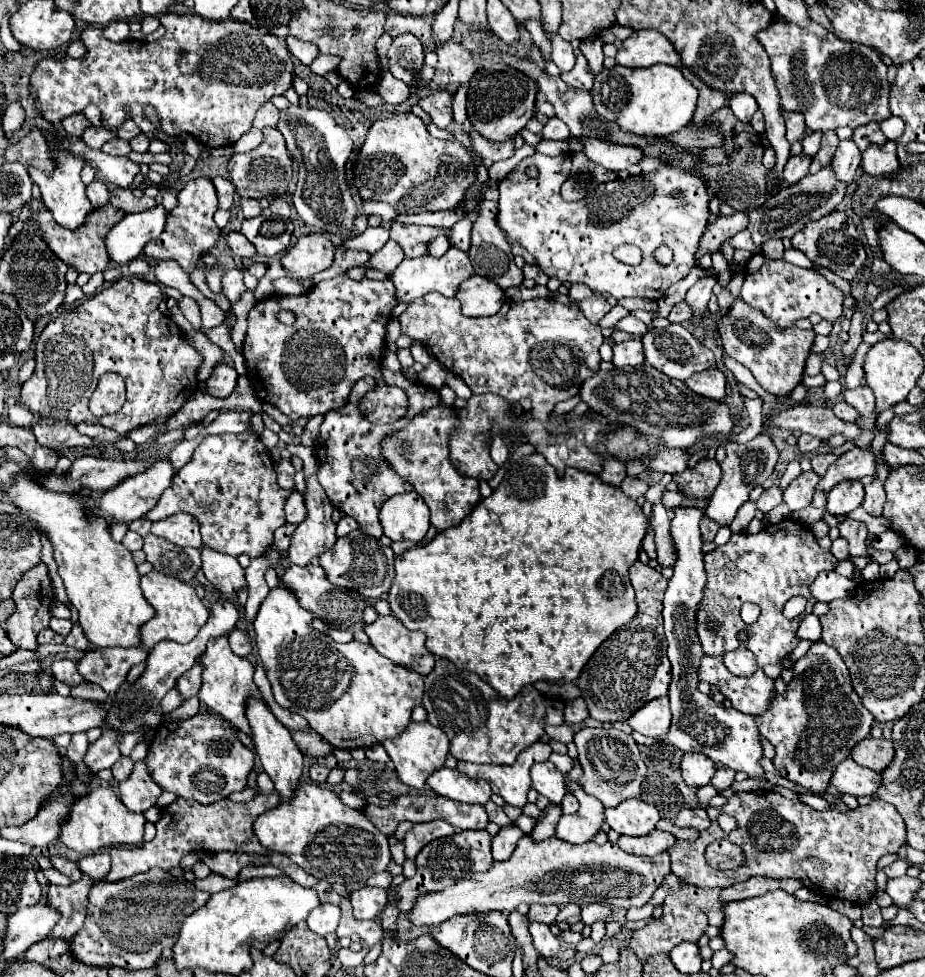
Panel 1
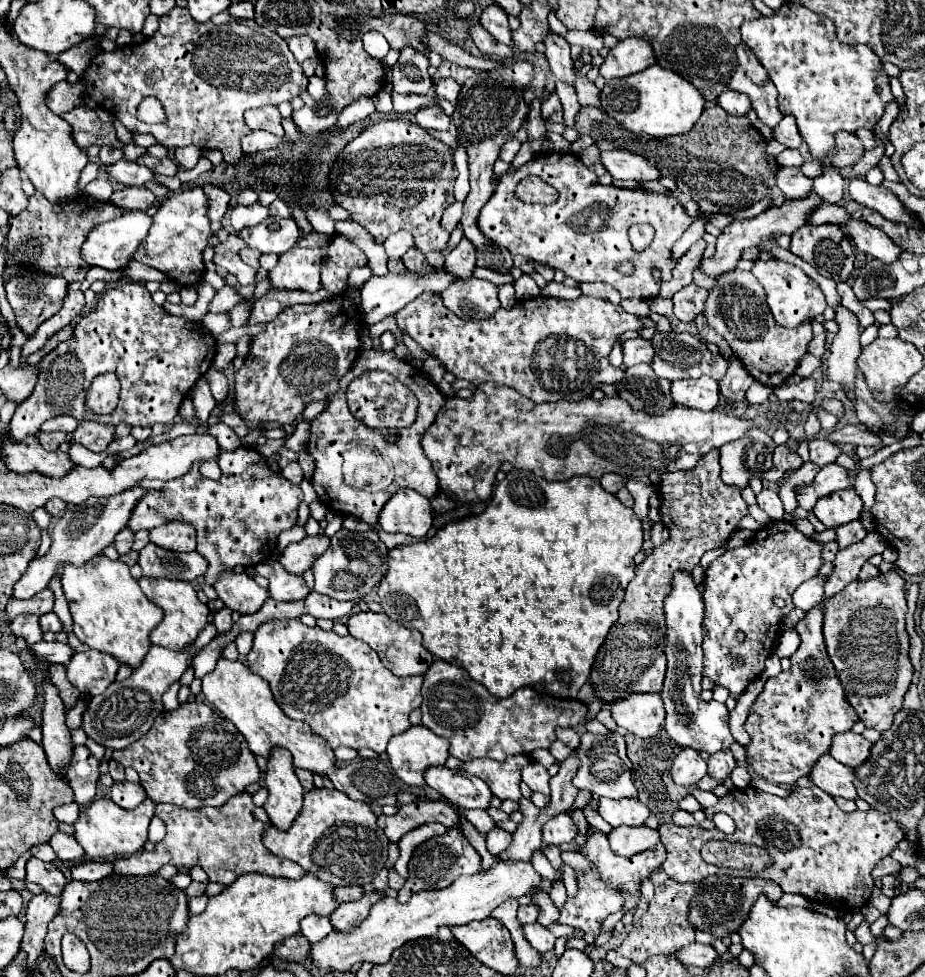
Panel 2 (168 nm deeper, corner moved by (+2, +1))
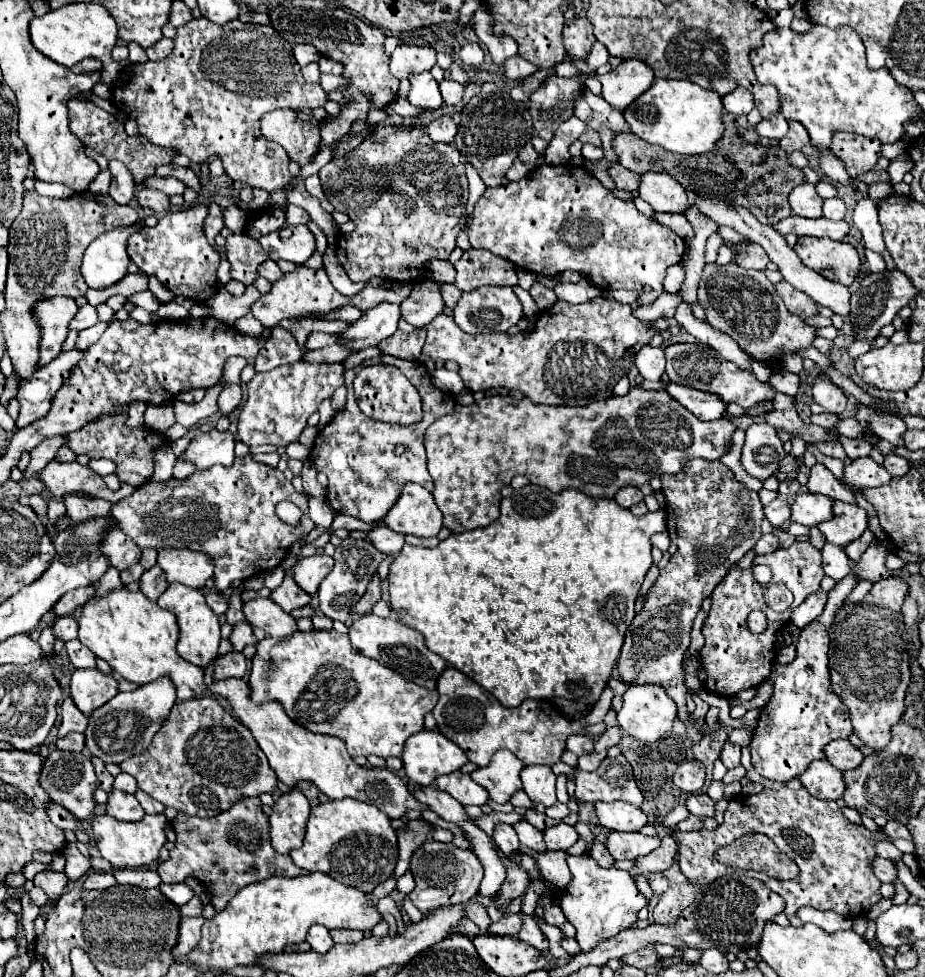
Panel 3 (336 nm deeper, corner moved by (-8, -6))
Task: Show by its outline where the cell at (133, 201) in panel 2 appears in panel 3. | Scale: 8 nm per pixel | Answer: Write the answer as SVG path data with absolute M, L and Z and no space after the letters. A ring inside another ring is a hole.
M142 188L142 190L136 194L136 202L138 202L140 208L150 208L150 210L154 210L156 214L160 214L160 212L164 212L164 210L170 208L168 196L162 194L162 192L158 192L158 190L146 190L146 188Z

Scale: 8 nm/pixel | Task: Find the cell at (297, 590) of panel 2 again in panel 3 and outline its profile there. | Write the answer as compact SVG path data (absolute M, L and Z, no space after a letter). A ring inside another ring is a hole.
M290 574L284 576L282 584L272 592L272 600L282 606L286 612L292 612L294 608L302 608L306 604L310 604L312 596L308 592L304 592L294 580Z

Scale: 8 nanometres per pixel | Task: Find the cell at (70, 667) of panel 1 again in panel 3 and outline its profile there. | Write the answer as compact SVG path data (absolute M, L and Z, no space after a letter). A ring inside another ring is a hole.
M70 696L62 702L60 708L62 708L62 722L58 728L60 736L66 736L68 732L84 732L88 728L88 716L78 710Z

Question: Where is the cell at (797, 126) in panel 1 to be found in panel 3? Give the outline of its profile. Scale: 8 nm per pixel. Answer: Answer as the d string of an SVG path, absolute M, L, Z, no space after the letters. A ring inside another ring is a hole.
M790 122L788 134L780 140L780 148L784 148L786 152L800 150L800 152L804 152L806 156L814 154L814 148L812 148L812 144L810 144L810 138L806 136L806 128L802 128L802 124L798 124L798 122Z

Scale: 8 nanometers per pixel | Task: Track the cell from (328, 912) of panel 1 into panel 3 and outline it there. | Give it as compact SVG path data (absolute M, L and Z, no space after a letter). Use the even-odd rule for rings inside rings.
M312 926L308 930L308 936L306 936L306 942L312 946L312 950L324 954L328 952L332 946L334 946L334 940L330 936L330 930L326 926Z

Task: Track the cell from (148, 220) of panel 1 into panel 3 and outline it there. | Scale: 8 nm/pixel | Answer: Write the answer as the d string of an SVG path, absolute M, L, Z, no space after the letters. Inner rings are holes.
M144 220L132 226L118 226L94 238L84 252L82 276L90 288L106 288L128 274L130 256L126 252L128 238L144 230Z

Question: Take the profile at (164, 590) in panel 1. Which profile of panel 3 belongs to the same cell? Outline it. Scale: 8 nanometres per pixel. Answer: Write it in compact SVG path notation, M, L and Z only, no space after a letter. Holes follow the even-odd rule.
M170 584L166 588L166 592L156 600L156 604L164 610L170 610L176 618L178 618L178 626L180 626L180 638L176 644L178 654L188 660L190 664L196 666L206 666L218 652L218 644L220 644L220 624L218 624L218 616L206 606L204 602L204 594L198 588L188 588L184 584Z

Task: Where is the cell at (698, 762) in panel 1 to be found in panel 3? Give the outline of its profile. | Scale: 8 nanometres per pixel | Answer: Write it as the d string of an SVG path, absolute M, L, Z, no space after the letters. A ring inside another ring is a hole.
M690 760L690 762L684 762L678 766L676 774L674 774L674 784L684 790L684 792L700 792L704 782L706 782L706 766L698 760Z

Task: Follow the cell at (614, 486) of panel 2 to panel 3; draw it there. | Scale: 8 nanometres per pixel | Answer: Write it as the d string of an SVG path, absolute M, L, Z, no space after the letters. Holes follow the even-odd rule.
M624 486L624 488L620 488L618 494L614 496L614 500L616 500L622 508L630 508L632 504L640 502L642 498L644 498L644 494L642 494L642 490L636 488L636 486Z

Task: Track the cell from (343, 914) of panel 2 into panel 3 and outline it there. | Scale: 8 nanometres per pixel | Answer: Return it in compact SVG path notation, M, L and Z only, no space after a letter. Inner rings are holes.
M330 930L334 942L360 942L364 938L362 930Z

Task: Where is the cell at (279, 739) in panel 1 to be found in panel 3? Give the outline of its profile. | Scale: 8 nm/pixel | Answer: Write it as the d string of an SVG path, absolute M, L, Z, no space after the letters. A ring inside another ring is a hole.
M292 786L290 792L282 794L272 808L272 846L282 854L288 854L292 848L300 848L306 834L306 822L310 816L308 798L302 794L302 790Z

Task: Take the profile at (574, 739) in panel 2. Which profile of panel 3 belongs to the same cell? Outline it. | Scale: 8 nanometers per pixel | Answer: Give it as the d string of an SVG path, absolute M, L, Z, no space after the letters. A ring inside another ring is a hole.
M574 734L574 736L568 738L568 750L572 750L576 756L588 754L592 748L594 748L594 744L592 744L592 740L590 740L588 736L578 736L578 734Z

